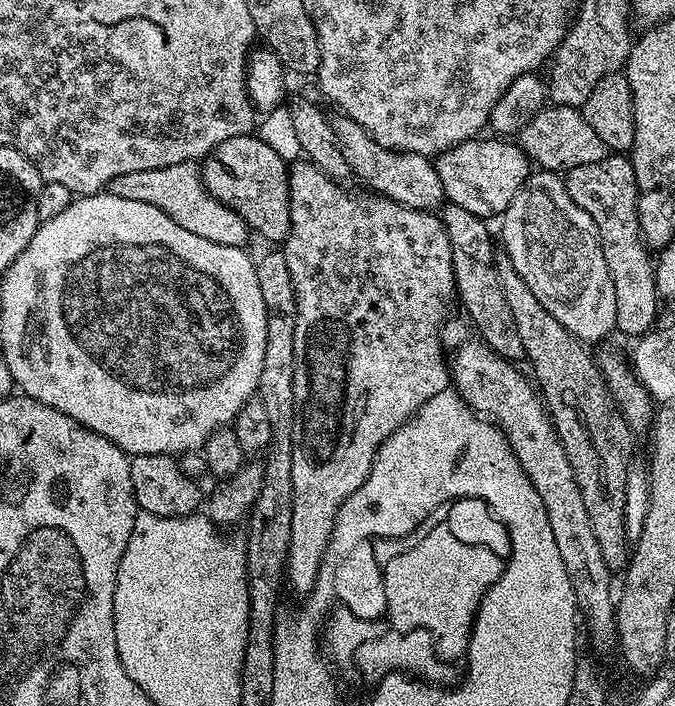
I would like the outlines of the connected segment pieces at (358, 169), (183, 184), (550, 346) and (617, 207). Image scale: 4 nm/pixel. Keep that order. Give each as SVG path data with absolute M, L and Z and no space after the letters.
M340 114L332 120L332 129L338 138L342 158L346 158L348 171L364 184L369 184L377 196L386 196L402 206L436 210L445 203L442 182L436 173L435 163L417 152L397 152L376 141L371 134L349 116Z
M192 162L122 174L109 182L106 192L109 196L126 198L130 202L146 202L178 222L182 230L190 230L190 234L198 234L198 238L206 238L206 242L218 242L218 246L244 248L250 237L247 222L234 210L230 210L230 206L211 196L204 185L201 169Z
M497 251L496 269L502 282L502 290L506 294L506 302L514 313L515 324L518 325L524 355L529 361L532 359L532 368L536 371L535 383L542 393L544 406L552 418L558 438L566 450L570 470L574 470L582 502L586 502L586 514L590 514L590 526L598 541L598 550L602 550L602 558L606 558L608 568L627 569L630 536L628 540L628 528L624 525L624 507L628 504L628 463L632 460L634 433L626 418L622 418L612 395L608 393L599 363L584 349L587 347L571 336L562 326L562 322L558 322L554 314L546 311L538 298L534 298L522 274L514 270L507 252Z
M609 154L602 162L589 162L586 166L574 166L563 177L566 190L590 218L594 218L594 226L598 230L598 238L602 242L602 258L606 258L606 270L610 274L610 282L614 282L614 298L616 299L616 328L624 331L631 338L639 338L657 323L656 304L658 308L658 293L656 291L656 270L650 249L644 242L644 235L638 222L638 186L634 178L632 161L624 154Z

